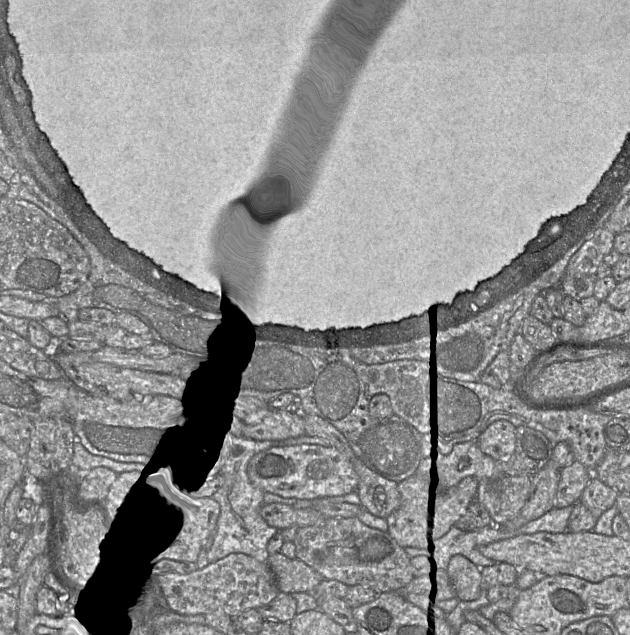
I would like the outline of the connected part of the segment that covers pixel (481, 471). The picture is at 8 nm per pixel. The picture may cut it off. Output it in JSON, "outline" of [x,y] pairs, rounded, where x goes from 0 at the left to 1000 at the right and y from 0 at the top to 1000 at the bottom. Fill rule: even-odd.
{"outline":[[[756,694],[717,701],[708,713],[690,718],[690,762],[700,769],[717,769],[743,750],[762,757],[797,746],[795,731],[767,713]]]}

